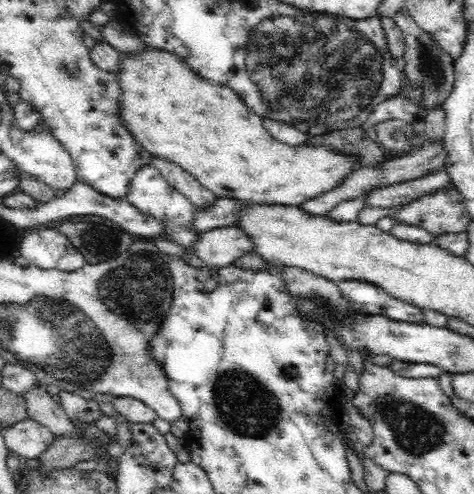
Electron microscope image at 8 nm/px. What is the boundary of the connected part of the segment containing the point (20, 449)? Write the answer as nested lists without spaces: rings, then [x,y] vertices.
[[[30,418],[7,427],[1,426],[1,432],[8,451],[21,460],[38,459],[55,438],[51,430]]]

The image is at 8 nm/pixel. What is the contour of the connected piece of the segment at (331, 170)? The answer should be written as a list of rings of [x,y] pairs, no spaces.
[[[147,47],[142,54],[138,56],[122,56],[122,62],[120,62],[120,68],[118,68],[118,73],[120,73],[120,86],[123,90],[123,108],[122,110],[122,121],[126,123],[130,133],[136,137],[136,141],[140,141],[140,144],[144,145],[151,155],[158,155],[160,158],[166,160],[172,160],[176,164],[180,165],[185,171],[192,174],[192,176],[198,179],[198,182],[213,192],[216,198],[234,198],[235,200],[240,200],[242,202],[253,202],[256,204],[265,205],[284,205],[284,206],[302,206],[304,202],[308,200],[314,200],[322,194],[328,193],[328,190],[334,190],[334,188],[340,188],[348,176],[352,176],[352,172],[356,172],[357,169],[363,168],[362,159],[356,157],[356,155],[348,155],[348,153],[340,153],[340,151],[333,151],[325,146],[308,146],[306,144],[300,146],[288,145],[288,143],[283,143],[274,138],[268,130],[264,130],[262,122],[260,122],[260,115],[252,112],[242,100],[240,96],[230,90],[227,86],[222,86],[220,83],[212,83],[200,75],[197,75],[183,60],[173,56],[168,52],[163,52],[163,50],[154,50],[153,48]]]

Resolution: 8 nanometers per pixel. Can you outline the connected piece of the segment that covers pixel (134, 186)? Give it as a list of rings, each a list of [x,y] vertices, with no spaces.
[[[151,165],[139,168],[132,177],[130,186],[128,186],[126,199],[132,205],[136,205],[136,208],[140,209],[140,211],[158,217],[166,225],[167,234],[164,235],[164,238],[186,248],[188,252],[193,252],[192,244],[198,240],[199,236],[194,235],[194,232],[188,232],[187,226],[193,219],[194,206],[183,194],[180,194],[180,192],[168,184],[168,181],[157,168]]]

